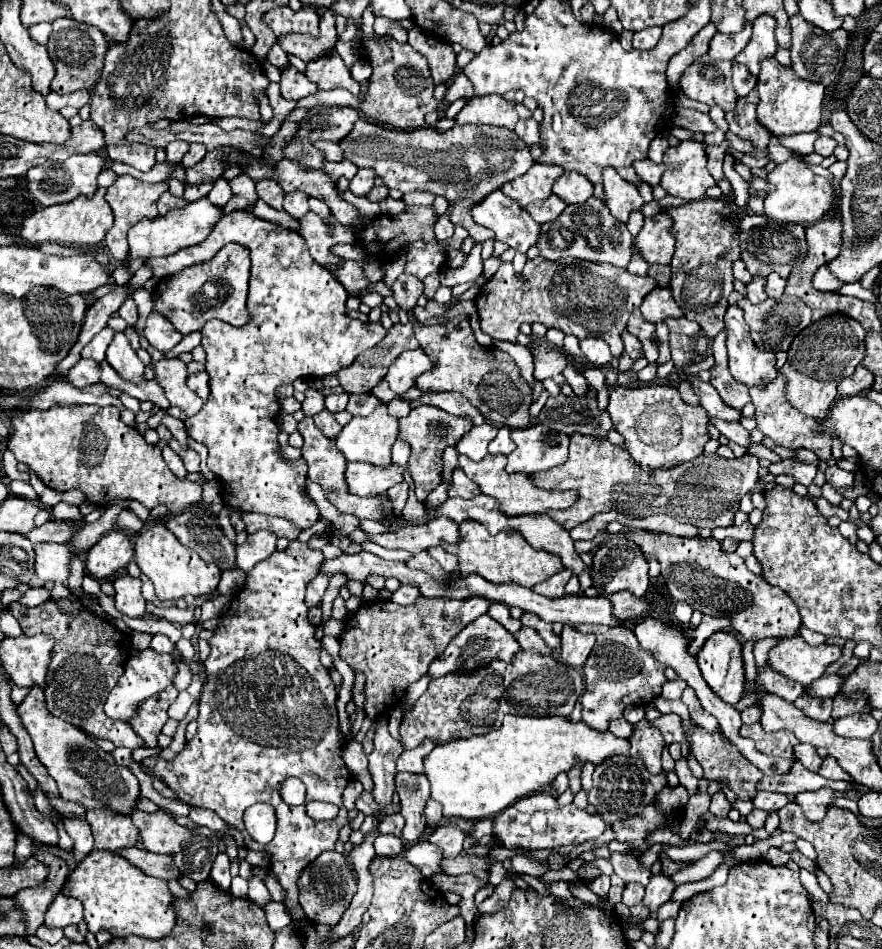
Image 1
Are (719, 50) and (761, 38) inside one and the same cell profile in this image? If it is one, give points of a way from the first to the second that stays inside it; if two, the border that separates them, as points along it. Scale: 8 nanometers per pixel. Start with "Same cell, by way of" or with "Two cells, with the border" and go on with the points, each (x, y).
Two cells, with the border (734, 61), (734, 58), (736, 58), (736, 56), (746, 47), (746, 44), (748, 44), (748, 42), (750, 41), (752, 35), (752, 23)

